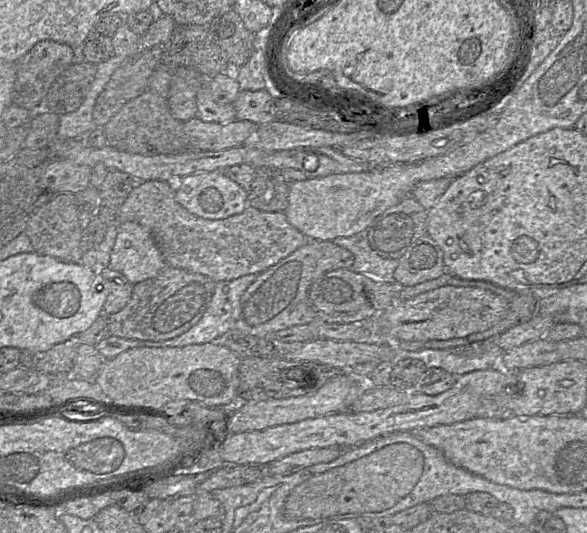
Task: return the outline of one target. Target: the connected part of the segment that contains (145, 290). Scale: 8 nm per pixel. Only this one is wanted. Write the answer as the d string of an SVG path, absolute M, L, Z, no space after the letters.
M166 265L157 276L135 284L126 306L108 316L109 334L145 341L162 341L179 336L201 319L215 287L216 282L205 275Z

